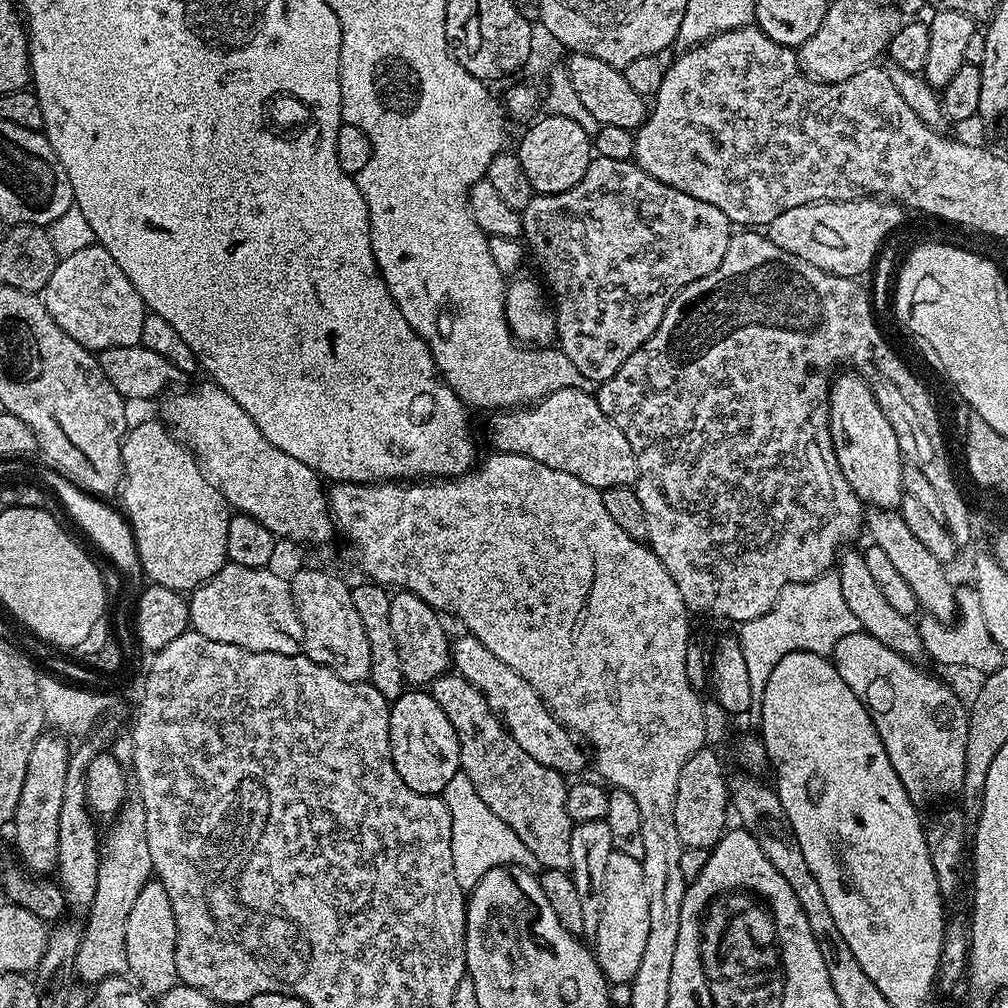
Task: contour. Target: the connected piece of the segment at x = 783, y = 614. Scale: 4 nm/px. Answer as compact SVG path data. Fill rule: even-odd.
M835 571L823 576L786 586L778 594L774 606L758 618L748 620L738 628L738 639L742 646L742 658L746 658L746 671L750 678L753 697L759 698L766 690L766 681L786 654L813 652L828 656L846 634L861 631L858 618L854 618L846 598L842 596L842 582Z

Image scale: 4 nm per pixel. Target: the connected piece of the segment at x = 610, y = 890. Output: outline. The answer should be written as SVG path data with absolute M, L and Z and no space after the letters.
M614 850L606 861L602 914L598 918L598 930L594 937L594 955L609 985L631 985L634 974L638 974L638 966L642 963L642 953L648 935L650 894L646 894L646 874L641 857Z

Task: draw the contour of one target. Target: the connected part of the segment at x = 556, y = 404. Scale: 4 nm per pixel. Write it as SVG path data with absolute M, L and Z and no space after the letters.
M573 388L558 390L531 406L496 410L489 416L492 417L488 420L488 440L495 451L534 458L534 462L542 462L542 466L550 466L550 470L574 474L574 478L582 478L586 486L601 490L627 488L636 483L638 466L634 450L630 450L630 442L626 442L626 434L614 426L609 416L602 414L602 406L598 406L591 392Z

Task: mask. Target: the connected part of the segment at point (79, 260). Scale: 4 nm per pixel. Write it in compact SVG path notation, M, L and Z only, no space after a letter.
M91 244L78 254L63 257L57 263L50 282L46 282L42 299L50 318L74 342L99 354L114 346L140 343L142 322L146 315L144 299L134 290L130 278L122 274L122 266L110 258L99 244Z

